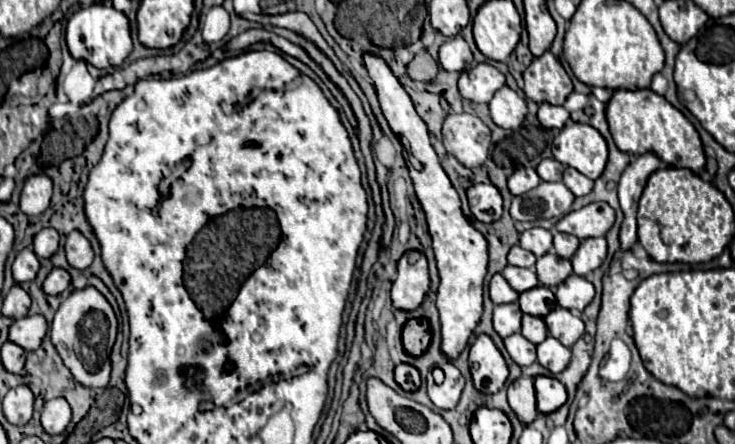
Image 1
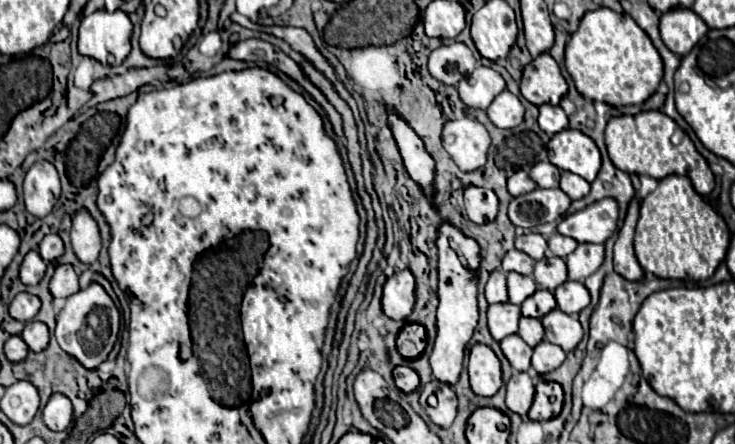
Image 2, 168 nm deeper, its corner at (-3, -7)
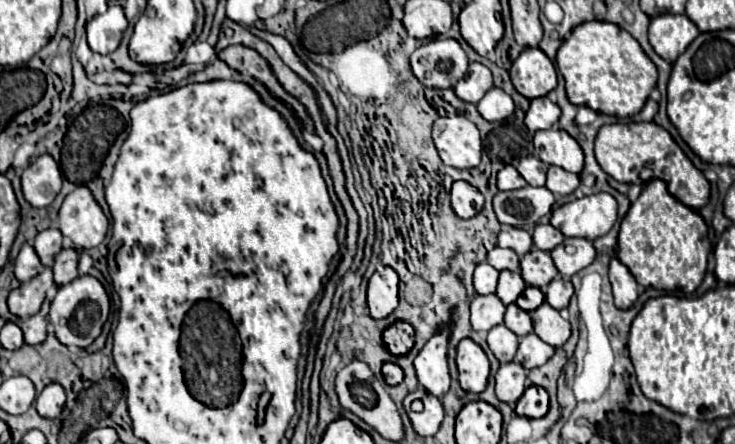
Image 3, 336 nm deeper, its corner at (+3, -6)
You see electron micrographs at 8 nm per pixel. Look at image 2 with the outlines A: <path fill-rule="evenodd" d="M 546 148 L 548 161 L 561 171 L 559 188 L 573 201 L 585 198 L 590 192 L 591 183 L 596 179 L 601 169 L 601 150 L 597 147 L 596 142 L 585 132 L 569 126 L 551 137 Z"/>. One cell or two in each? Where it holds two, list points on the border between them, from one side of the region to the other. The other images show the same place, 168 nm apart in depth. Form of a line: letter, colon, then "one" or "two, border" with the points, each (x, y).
A: two, border (561, 171), (566, 170), (576, 173), (590, 183)

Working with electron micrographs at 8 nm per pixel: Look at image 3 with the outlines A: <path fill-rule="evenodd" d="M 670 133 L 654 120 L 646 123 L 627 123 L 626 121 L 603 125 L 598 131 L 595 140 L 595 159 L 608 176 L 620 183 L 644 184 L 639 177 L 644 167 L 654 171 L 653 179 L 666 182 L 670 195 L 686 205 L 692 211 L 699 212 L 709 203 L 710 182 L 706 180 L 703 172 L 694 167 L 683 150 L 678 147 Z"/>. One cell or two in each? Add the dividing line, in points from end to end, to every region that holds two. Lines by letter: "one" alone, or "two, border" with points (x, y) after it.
A: one

